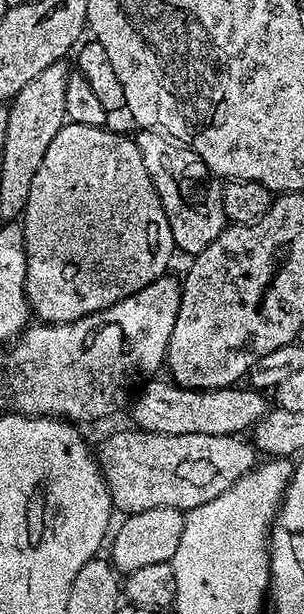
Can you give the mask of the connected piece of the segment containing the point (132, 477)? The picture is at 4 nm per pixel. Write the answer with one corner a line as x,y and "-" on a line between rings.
140,428
128,429
115,431
95,450
114,507
125,516
147,512
147,508
175,508
182,512
199,508
199,504
223,496
231,484
259,462
259,451
252,441
235,434
163,436

